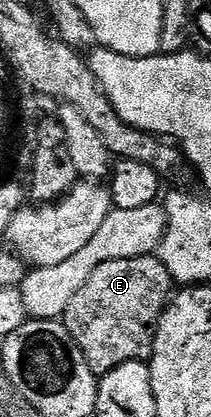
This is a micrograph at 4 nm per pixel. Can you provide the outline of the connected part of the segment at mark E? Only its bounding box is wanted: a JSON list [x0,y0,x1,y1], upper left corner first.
[63,255,175,378]

